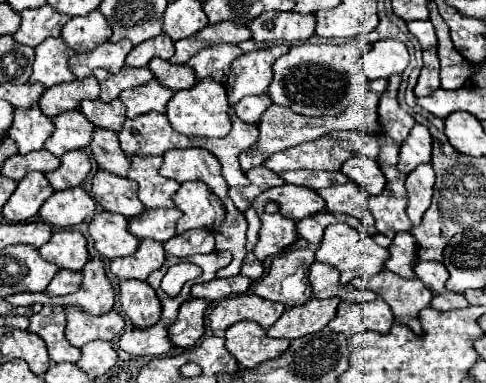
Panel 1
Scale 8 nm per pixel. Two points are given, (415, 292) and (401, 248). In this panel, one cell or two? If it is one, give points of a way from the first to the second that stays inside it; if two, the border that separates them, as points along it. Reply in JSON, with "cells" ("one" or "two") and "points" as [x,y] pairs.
{"cells":"two","points":[[385,268],[388,269],[388,271],[391,271],[392,273],[396,273],[396,275],[400,275],[400,277],[403,278],[412,278],[415,276]]}

